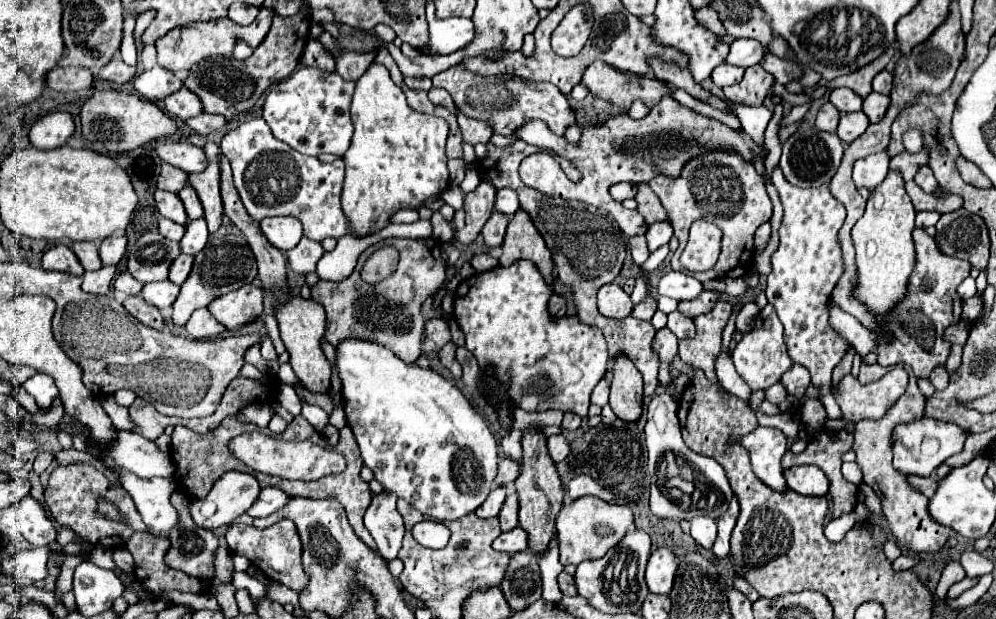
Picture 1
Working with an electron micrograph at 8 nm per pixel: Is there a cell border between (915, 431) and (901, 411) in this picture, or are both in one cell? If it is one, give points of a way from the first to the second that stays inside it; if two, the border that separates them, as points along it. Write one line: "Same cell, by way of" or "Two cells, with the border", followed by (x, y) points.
Two cells, with the border (907, 477), (899, 470), (896, 470), (893, 465), (893, 433), (895, 427), (899, 426), (899, 423), (915, 422), (915, 419), (920, 419), (925, 415)

